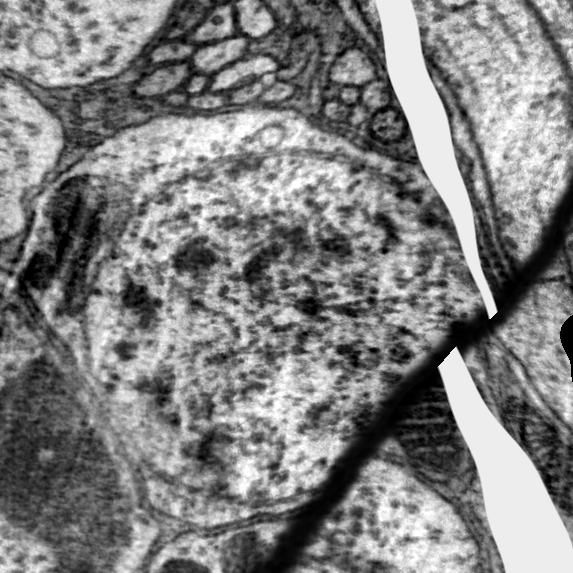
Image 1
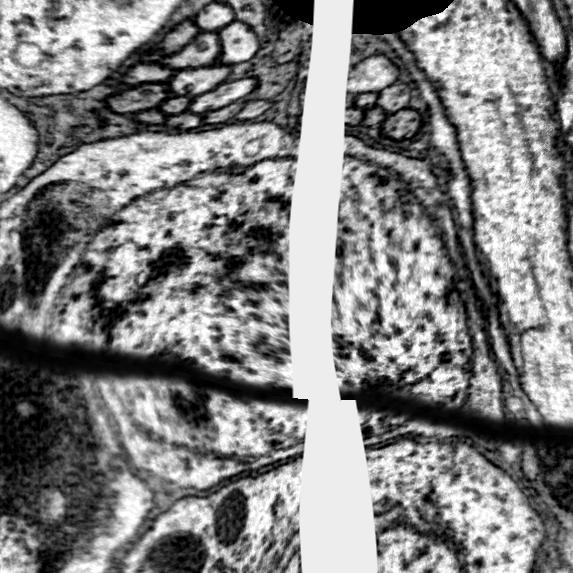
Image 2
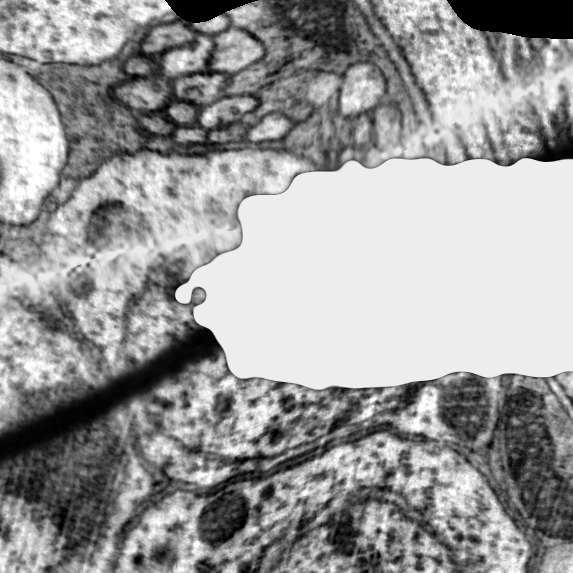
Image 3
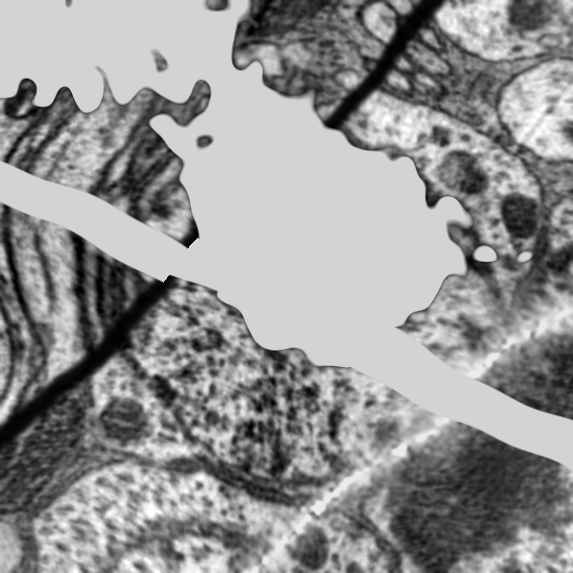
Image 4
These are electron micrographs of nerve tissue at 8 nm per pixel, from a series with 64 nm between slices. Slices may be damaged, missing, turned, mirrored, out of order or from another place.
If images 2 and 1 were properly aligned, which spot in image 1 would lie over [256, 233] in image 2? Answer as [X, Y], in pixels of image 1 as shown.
[280, 232]

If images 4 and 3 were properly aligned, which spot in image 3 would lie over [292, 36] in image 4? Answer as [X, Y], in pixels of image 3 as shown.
[326, 68]

